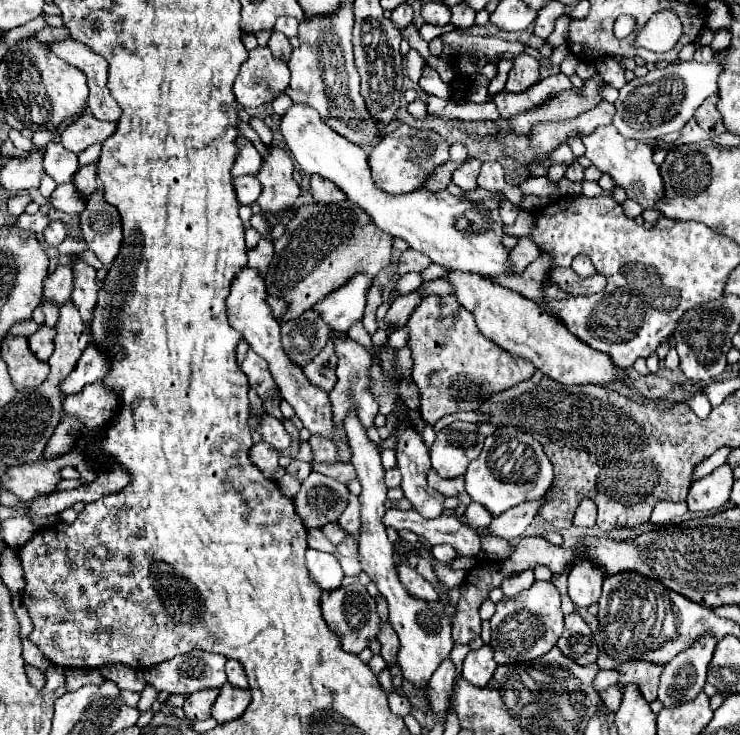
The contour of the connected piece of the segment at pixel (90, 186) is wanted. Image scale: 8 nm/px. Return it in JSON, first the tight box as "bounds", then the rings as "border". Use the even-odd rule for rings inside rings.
{"bounds":[73,163,97,199],"border":[[[97,163],[81,165],[73,177],[73,185],[77,187],[77,191],[83,199],[89,197],[93,191],[97,191]]]}

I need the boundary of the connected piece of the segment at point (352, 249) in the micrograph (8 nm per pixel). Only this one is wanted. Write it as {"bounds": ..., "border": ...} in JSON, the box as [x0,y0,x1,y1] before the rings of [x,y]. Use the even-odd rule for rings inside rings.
{"bounds":[265,199,393,323],"border":[[[345,199],[339,203],[309,203],[297,207],[295,217],[287,225],[283,237],[275,241],[275,257],[269,265],[269,275],[265,279],[267,293],[279,295],[289,303],[289,311],[285,313],[285,319],[281,323],[299,317],[305,309],[319,303],[327,293],[341,287],[349,277],[353,277],[353,273],[367,273],[369,277],[375,277],[381,269],[391,265],[391,253],[393,235],[381,231],[367,215],[367,211],[353,201]]]}

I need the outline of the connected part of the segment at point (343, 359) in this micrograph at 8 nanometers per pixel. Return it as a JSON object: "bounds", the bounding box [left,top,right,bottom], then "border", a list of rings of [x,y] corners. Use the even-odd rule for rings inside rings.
{"bounds":[329,341,379,429],"border":[[[335,341],[335,351],[339,357],[339,365],[337,365],[337,383],[333,387],[333,391],[329,393],[331,399],[331,407],[333,407],[333,423],[335,429],[343,429],[343,421],[349,413],[355,413],[359,417],[359,421],[365,425],[365,429],[373,427],[373,419],[379,413],[379,405],[375,401],[375,395],[371,393],[371,377],[369,377],[369,369],[373,365],[373,355],[367,349],[361,349],[361,345],[357,345],[355,341]]]}

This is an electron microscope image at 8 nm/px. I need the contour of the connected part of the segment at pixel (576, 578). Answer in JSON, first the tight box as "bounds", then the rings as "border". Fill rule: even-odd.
{"bounds":[569,557,603,607],"border":[[[591,557],[577,561],[569,573],[569,597],[577,607],[589,607],[599,601],[603,567]]]}

